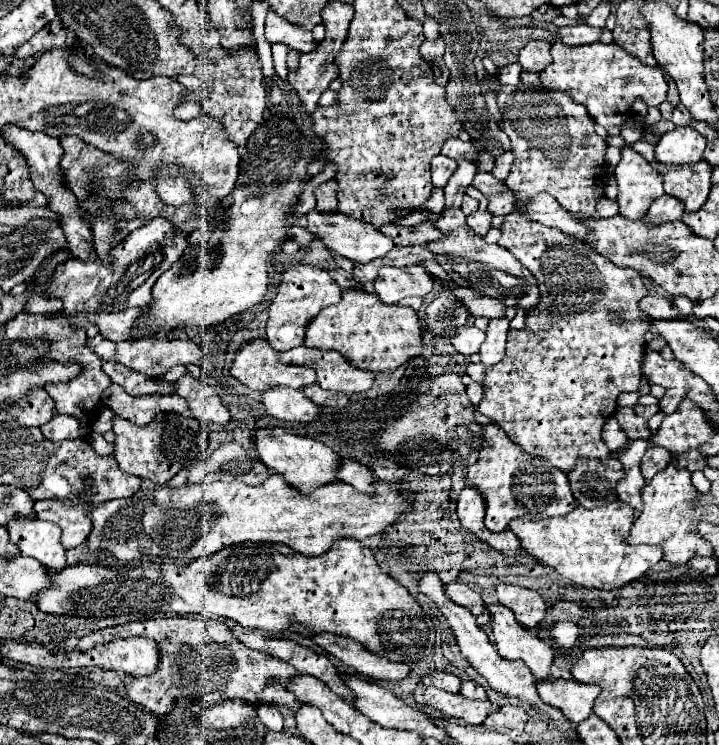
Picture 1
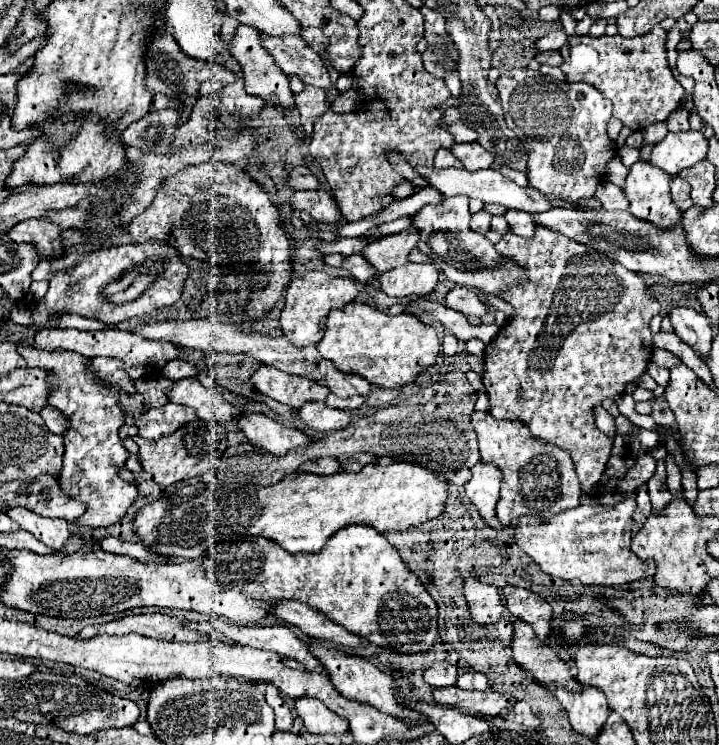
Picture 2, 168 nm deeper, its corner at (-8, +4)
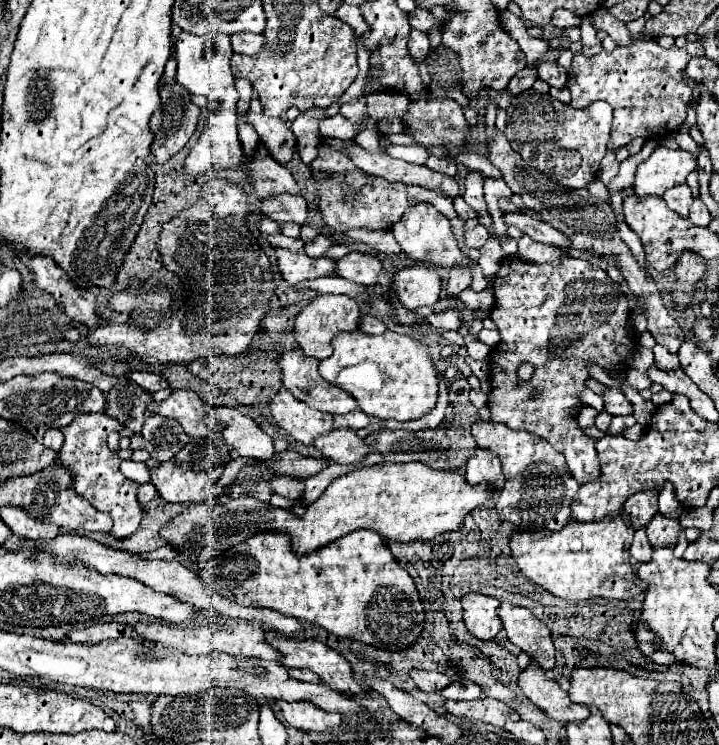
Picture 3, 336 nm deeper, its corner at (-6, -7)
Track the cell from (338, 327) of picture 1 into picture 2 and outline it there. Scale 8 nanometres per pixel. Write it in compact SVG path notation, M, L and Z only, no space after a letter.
M351 302L345 308L331 310L325 336L317 342L321 356L331 360L341 372L359 374L383 388L397 388L413 382L423 368L435 362L439 346L435 328L423 324L417 316L409 312L391 316L365 302Z

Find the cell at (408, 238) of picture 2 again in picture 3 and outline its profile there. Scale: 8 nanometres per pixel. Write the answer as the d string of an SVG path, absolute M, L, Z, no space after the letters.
M351 251L349 255L335 261L335 275L349 279L357 285L373 285L377 283L377 277L381 277L381 273L381 261L373 255L361 255Z

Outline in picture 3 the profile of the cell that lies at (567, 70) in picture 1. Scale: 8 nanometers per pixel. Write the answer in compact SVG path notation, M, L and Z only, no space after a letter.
M643 17L626 23L627 29L634 34L632 41L625 47L617 47L607 53L601 51L595 57L585 57L577 53L573 57L573 69L569 73L567 89L573 95L571 107L583 109L591 101L607 101L613 107L613 127L611 139L607 143L609 151L625 147L635 137L661 139L673 133L687 117L687 103L693 97L691 87L687 85L685 67L691 57L703 57L703 43L687 43L683 49L671 47L663 49L655 39L642 35Z

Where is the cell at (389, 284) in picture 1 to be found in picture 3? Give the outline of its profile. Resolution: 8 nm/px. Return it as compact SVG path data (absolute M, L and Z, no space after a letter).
M421 265L405 267L395 275L395 291L399 291L399 301L407 309L419 309L423 305L433 305L441 295L439 275Z

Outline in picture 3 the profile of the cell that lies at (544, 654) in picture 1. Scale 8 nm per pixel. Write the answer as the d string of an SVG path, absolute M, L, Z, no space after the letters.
M535 661L525 671L521 671L519 687L541 711L547 713L549 719L555 719L561 725L583 723L591 715L587 705L571 703L569 695L559 687L559 683L549 681L545 671Z

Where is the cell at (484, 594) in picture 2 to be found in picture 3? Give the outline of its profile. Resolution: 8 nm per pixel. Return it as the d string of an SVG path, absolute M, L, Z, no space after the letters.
M469 593L461 599L461 605L469 633L481 641L493 641L501 629L497 615L499 601L481 593Z

